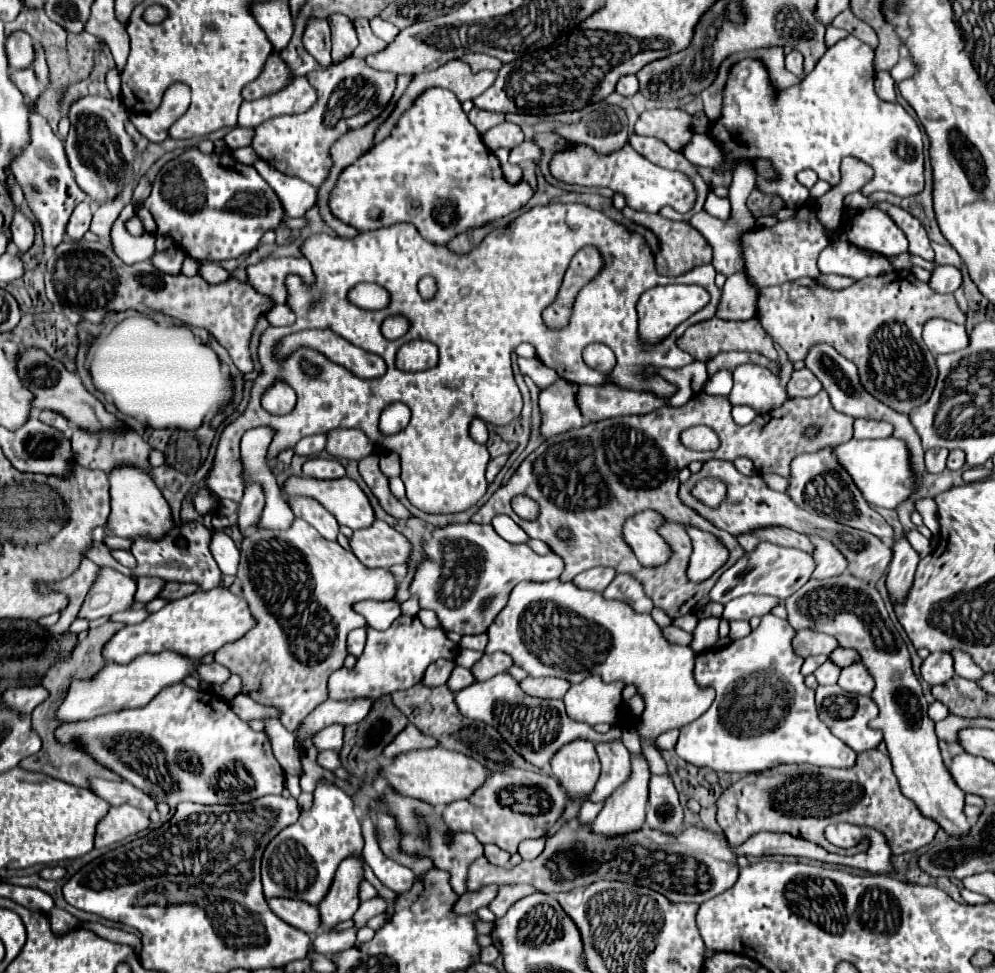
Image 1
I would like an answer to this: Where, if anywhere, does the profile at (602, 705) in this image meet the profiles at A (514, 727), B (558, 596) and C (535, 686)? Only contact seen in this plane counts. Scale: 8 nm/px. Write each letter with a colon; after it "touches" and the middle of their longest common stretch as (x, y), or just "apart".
A: touches (574, 718)
B: touches (601, 680)
C: touches (566, 692)

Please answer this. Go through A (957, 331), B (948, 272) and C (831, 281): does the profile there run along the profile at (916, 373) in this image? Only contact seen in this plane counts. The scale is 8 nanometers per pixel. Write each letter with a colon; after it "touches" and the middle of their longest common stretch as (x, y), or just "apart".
A: touches (927, 320)
B: touches (937, 292)
C: touches (832, 288)

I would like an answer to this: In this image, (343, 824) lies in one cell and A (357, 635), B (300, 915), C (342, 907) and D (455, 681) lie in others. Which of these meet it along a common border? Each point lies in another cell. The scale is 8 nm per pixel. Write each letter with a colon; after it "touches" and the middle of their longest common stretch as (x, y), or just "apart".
A: apart
B: touches (293, 898)
C: touches (334, 874)
D: apart

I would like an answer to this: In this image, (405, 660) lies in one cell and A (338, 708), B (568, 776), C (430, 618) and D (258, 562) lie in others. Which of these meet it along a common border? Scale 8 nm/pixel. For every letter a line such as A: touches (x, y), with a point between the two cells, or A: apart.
A: touches (350, 699)
B: apart
C: touches (426, 626)
D: touches (328, 680)

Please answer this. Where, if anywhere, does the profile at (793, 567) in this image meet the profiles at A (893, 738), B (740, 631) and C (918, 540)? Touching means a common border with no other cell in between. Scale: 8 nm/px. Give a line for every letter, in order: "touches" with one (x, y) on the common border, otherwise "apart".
A: touches (797, 589)
B: apart
C: apart

